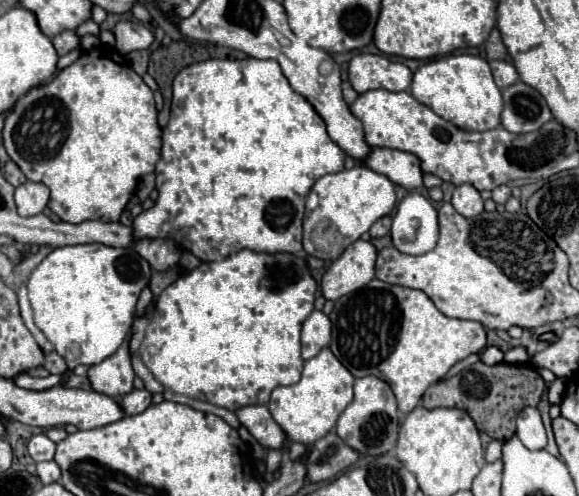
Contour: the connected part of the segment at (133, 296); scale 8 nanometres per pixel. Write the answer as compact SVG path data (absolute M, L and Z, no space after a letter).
M101 243L57 247L33 269L27 281L35 325L53 343L55 351L65 359L69 369L75 369L77 365L97 365L113 355L131 333L137 299L143 287L149 285L149 279L149 263L131 247L107 247Z

